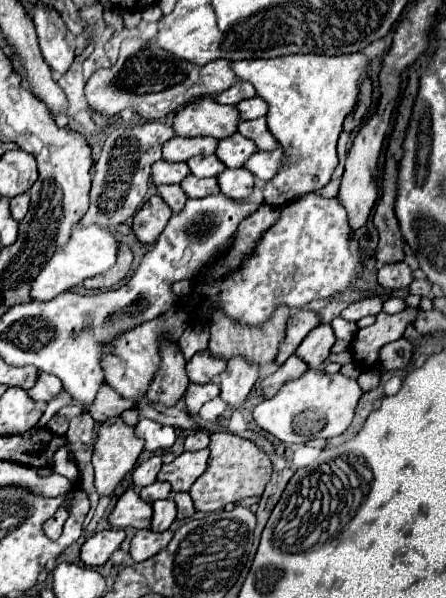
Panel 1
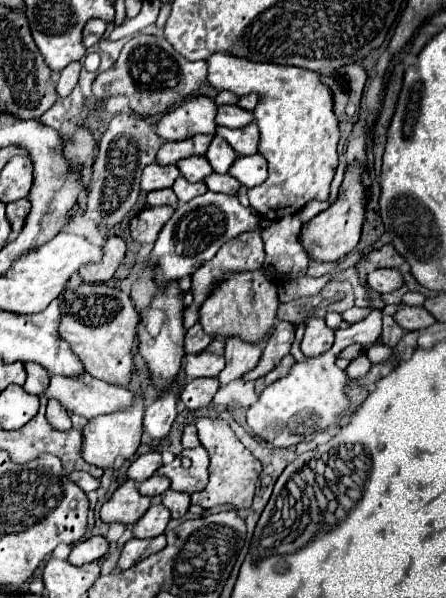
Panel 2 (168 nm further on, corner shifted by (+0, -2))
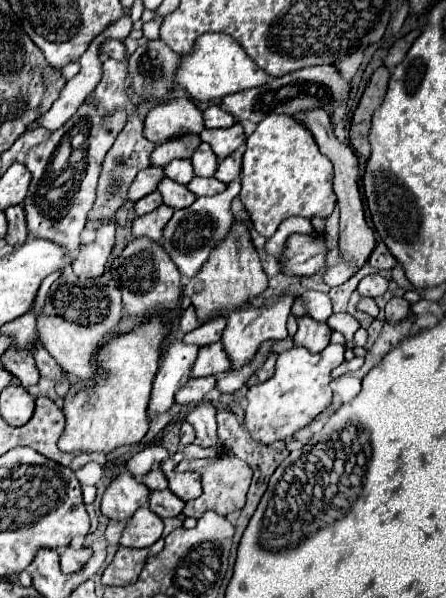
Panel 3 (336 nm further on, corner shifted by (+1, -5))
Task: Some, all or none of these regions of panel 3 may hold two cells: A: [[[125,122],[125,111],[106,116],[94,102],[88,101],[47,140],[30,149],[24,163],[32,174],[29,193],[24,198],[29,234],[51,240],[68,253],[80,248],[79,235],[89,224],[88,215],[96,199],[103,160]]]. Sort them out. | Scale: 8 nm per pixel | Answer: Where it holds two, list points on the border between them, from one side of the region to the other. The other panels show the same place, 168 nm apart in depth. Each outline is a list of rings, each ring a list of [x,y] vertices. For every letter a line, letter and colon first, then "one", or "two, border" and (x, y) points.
A: one

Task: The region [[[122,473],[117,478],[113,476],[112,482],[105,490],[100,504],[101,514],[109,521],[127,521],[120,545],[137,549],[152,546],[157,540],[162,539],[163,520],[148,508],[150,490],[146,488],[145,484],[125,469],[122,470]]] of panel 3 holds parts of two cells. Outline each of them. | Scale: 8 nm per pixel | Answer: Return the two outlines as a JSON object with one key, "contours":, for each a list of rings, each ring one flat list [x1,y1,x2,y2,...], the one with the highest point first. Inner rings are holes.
{"contours":[[[129,471,113,476,103,494,101,514,109,521,129,521,138,508,148,507,150,490]],[[148,507,138,508,127,521,120,545,130,548,145,548,162,539,163,520]]]}

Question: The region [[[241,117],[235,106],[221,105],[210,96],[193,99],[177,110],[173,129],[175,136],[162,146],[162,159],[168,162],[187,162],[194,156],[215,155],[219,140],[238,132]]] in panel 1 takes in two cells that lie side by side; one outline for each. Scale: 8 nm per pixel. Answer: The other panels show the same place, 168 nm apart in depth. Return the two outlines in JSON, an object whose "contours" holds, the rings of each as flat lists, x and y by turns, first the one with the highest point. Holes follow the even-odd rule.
{"contours":[[[210,96,193,99,177,110,173,129,180,137,226,139,238,132,241,117,235,106,221,105]],[[174,136,162,146,162,159,168,162,187,162,194,156,215,155,219,140,214,137]]]}

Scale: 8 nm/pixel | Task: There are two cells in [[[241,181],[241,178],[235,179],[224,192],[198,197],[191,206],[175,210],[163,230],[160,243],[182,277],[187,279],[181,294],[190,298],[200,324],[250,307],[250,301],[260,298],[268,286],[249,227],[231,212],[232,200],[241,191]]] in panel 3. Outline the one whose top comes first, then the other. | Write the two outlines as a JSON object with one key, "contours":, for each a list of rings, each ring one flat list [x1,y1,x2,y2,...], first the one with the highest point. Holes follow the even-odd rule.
{"contours":[[[241,178,235,179,224,192,215,194,215,196,198,197,191,206,175,210,173,217,165,225,160,243,182,277,187,280,197,275,206,260,209,260,214,247,218,246,233,229,236,216,231,212,231,203,240,194,241,181]],[[241,219,235,220,233,229,227,237,214,247,197,275,187,280,181,291,183,297,190,298,190,305,196,310,200,324,226,317,229,313,240,308,250,307,252,299,260,298,260,294,267,288,267,274,263,271,260,257,250,237,249,227]]]}

